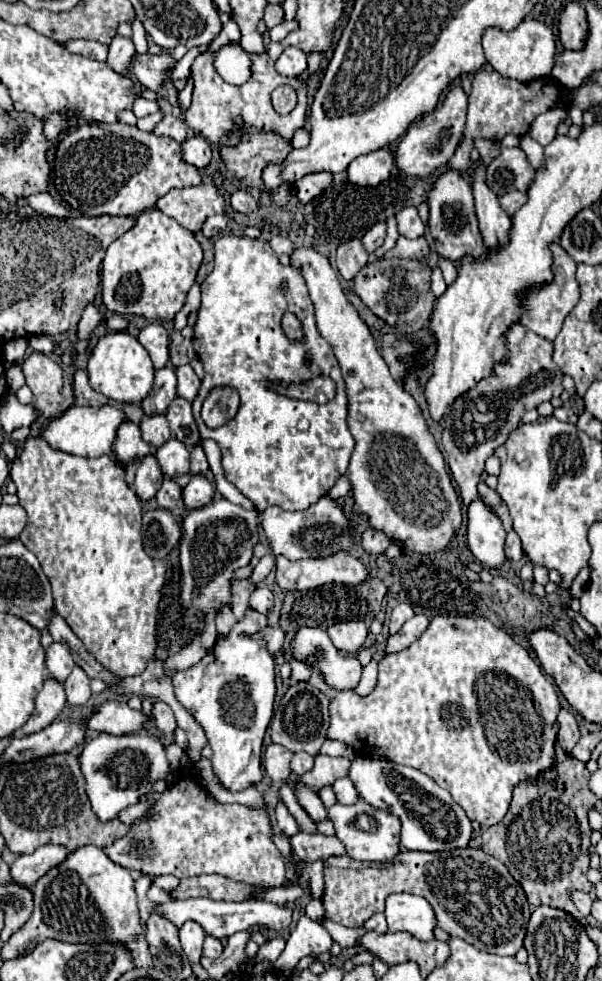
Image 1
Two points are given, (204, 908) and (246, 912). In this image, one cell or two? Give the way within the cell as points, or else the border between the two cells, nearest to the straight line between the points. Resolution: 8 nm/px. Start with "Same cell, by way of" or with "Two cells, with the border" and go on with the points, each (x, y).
Same cell, by way of (226, 908)

